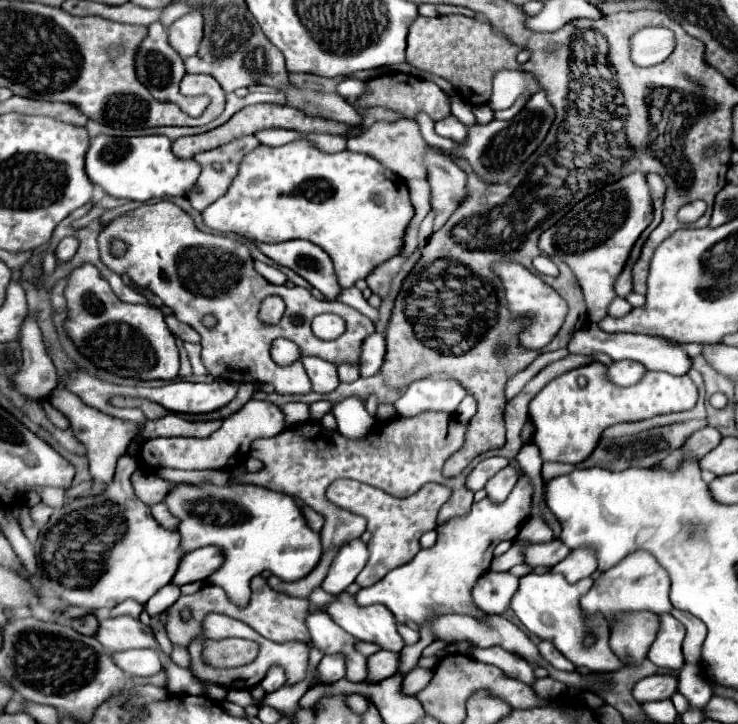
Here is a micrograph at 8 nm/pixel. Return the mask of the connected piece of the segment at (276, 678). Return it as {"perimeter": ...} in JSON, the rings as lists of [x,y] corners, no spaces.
{"perimeter":[[[274,666],[260,684],[262,684],[262,688],[264,688],[266,692],[276,692],[280,686],[284,686],[284,682],[286,682],[284,670],[278,668],[278,666]]]}

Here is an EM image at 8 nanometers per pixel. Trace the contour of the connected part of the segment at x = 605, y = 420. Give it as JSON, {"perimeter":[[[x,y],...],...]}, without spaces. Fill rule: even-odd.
{"perimeter":[[[592,362],[586,366],[580,366],[576,370],[570,370],[562,376],[558,376],[556,380],[552,380],[550,384],[546,384],[530,402],[530,418],[536,426],[534,438],[532,442],[540,448],[542,452],[542,460],[544,462],[566,462],[566,464],[578,464],[582,460],[586,460],[592,450],[596,448],[598,438],[602,436],[602,432],[612,426],[612,424],[620,424],[620,422],[636,422],[636,420],[646,420],[646,418],[654,418],[658,414],[668,414],[668,412],[680,412],[680,410],[690,410],[698,400],[698,390],[694,386],[694,382],[688,376],[672,376],[666,372],[644,372],[644,378],[628,388],[616,386],[612,382],[606,380],[606,366],[600,362]],[[586,378],[586,386],[580,386],[578,380]]]}

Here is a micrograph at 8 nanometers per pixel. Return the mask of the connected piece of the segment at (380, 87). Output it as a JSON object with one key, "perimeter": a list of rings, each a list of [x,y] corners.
{"perimeter":[[[392,74],[372,78],[372,80],[368,80],[368,92],[362,98],[358,98],[354,104],[364,106],[364,108],[384,106],[384,108],[402,112],[408,118],[414,118],[418,112],[426,112],[428,116],[432,116],[432,120],[442,120],[442,118],[450,116],[450,100],[448,100],[448,94],[442,92],[434,82],[412,78],[412,76],[404,76],[404,82],[394,82]]]}

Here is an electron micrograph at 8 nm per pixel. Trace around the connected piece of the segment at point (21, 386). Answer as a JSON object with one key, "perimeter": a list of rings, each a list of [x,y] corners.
{"perimeter":[[[28,316],[20,330],[20,344],[24,350],[24,368],[14,374],[14,386],[30,398],[46,398],[56,386],[56,370],[52,360],[46,354],[40,328],[34,322],[36,318]]]}

